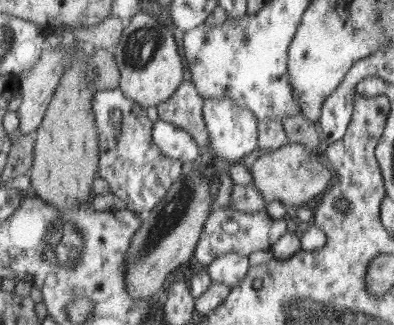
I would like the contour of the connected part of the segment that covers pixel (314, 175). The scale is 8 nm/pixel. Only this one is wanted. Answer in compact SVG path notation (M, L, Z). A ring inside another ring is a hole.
M287 143L279 149L266 150L251 165L250 175L258 192L266 203L280 201L284 205L307 204L310 199L323 195L334 182L336 173L328 165L321 154L315 154L300 143Z

